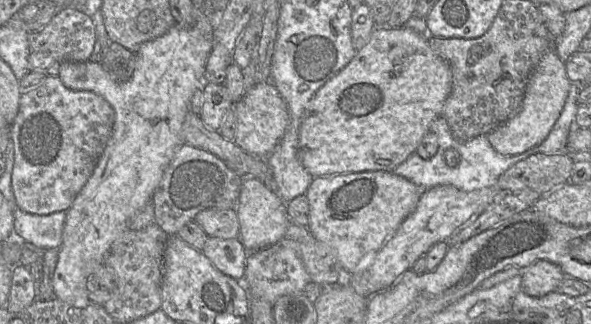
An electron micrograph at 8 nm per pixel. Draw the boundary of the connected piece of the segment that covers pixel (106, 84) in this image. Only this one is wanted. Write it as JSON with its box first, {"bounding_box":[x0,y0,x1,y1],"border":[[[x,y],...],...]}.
{"bounding_box":[52,25,214,307],"border":[[[175,25],[164,35],[142,43],[135,53],[133,75],[125,83],[114,81],[99,62],[61,62],[59,78],[63,84],[69,89],[91,91],[104,98],[114,109],[115,119],[111,135],[93,173],[66,212],[58,262],[52,278],[57,299],[76,307],[92,303],[86,288],[87,267],[91,264],[104,264],[104,257],[112,243],[128,230],[132,217],[151,201],[165,168],[178,148],[184,144],[182,125],[190,111],[189,100],[195,89],[202,87],[204,83],[206,62],[214,44],[214,32],[212,38],[206,36],[199,34],[199,31]]]}

